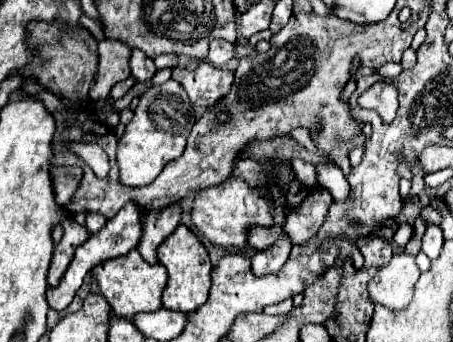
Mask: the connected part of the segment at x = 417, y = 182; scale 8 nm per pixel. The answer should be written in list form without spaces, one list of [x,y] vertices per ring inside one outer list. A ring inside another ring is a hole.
[[[418,160],[416,161],[414,168],[412,169],[412,174],[413,174],[413,178],[411,181],[412,186],[411,186],[410,196],[414,197],[418,195],[425,187],[425,183],[423,179],[424,173],[420,168],[420,164]]]

